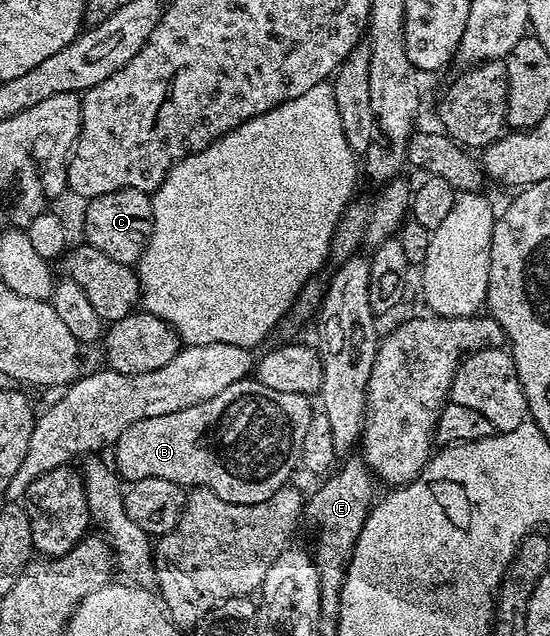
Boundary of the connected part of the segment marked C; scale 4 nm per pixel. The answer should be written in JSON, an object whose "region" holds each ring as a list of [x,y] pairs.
{"region":[[[123,188],[110,194],[95,196],[87,201],[84,212],[84,236],[102,254],[114,258],[114,262],[135,265],[144,252],[144,245],[152,233],[152,197],[142,190]]]}

